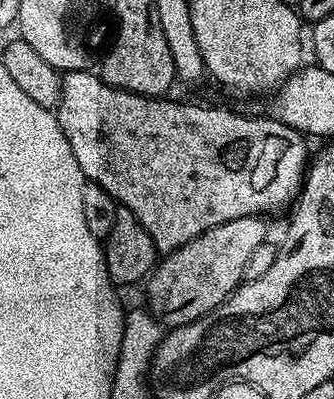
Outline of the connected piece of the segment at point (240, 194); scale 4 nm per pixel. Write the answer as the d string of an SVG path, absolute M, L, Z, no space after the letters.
M90 70L85 71L68 71L62 76L63 88L61 89L61 97L59 98L59 106L57 108L57 118L61 129L65 133L65 141L69 141L69 149L73 149L73 157L77 157L77 165L81 165L83 170L84 180L95 183L101 189L105 189L105 193L109 193L113 196L116 203L120 208L129 213L133 213L133 217L137 217L137 221L141 221L141 225L145 229L145 233L149 233L149 237L153 241L156 252L170 253L177 250L181 245L185 245L189 241L193 241L201 233L205 233L209 229L213 229L217 225L225 225L229 221L237 221L237 217L245 217L246 215L257 215L260 217L266 216L266 211L275 211L278 207L290 208L292 204L298 200L299 193L303 189L303 180L309 170L309 158L307 159L307 143L308 140L304 138L300 132L294 131L289 125L285 125L281 120L274 117L268 117L268 119L250 119L247 115L238 115L235 111L230 111L227 107L202 107L199 103L178 103L177 100L171 99L172 97L152 97L150 95L138 95L137 93L129 93L128 91L122 91L117 89L113 85L109 85L98 74L92 73Z

